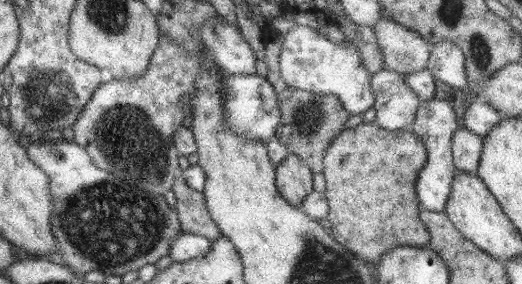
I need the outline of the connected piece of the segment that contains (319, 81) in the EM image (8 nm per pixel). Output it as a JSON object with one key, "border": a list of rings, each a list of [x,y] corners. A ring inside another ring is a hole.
{"border":[[[348,17],[341,20],[334,19],[335,24],[343,34],[345,41],[341,43],[330,42],[323,33],[315,28],[293,25],[283,41],[279,43],[279,72],[283,82],[293,90],[309,91],[319,95],[335,95],[345,111],[350,115],[363,114],[373,106],[373,91],[369,87],[369,76],[361,59],[355,51],[355,25]]]}

